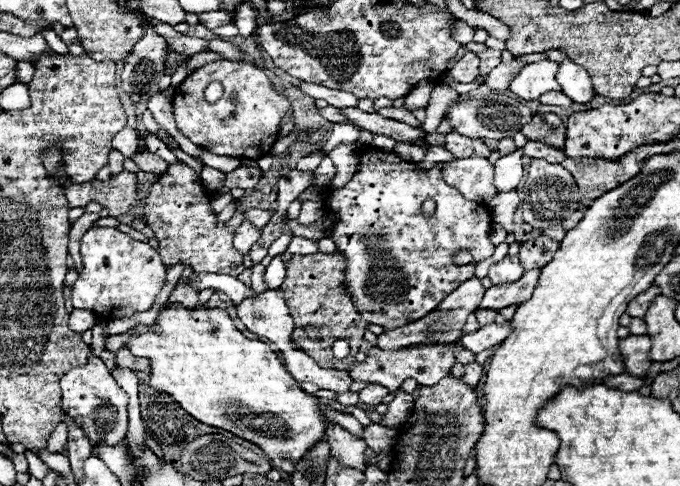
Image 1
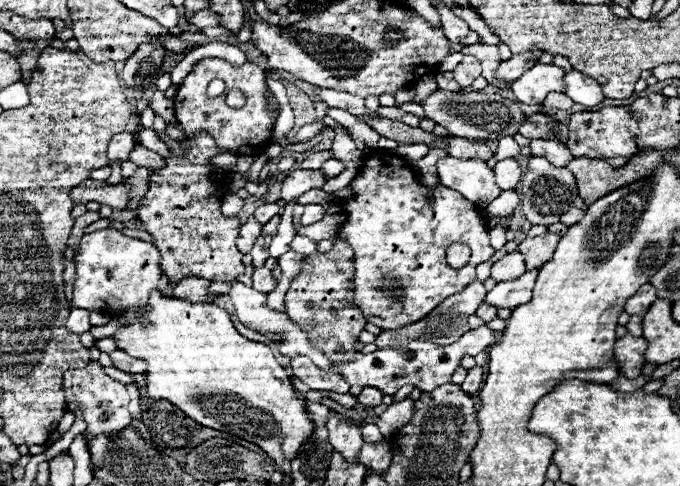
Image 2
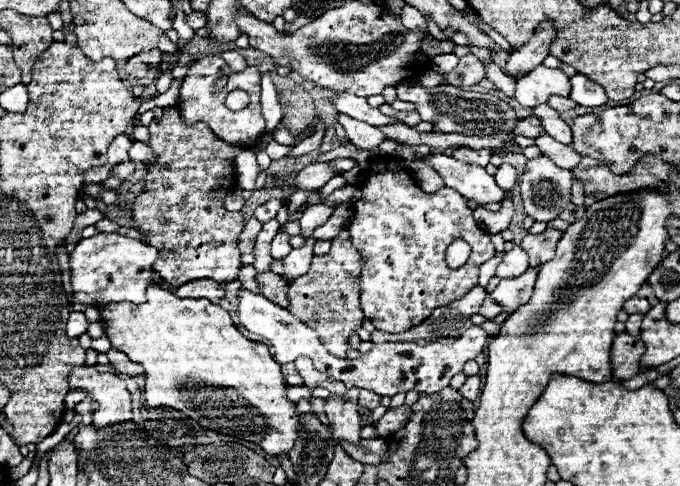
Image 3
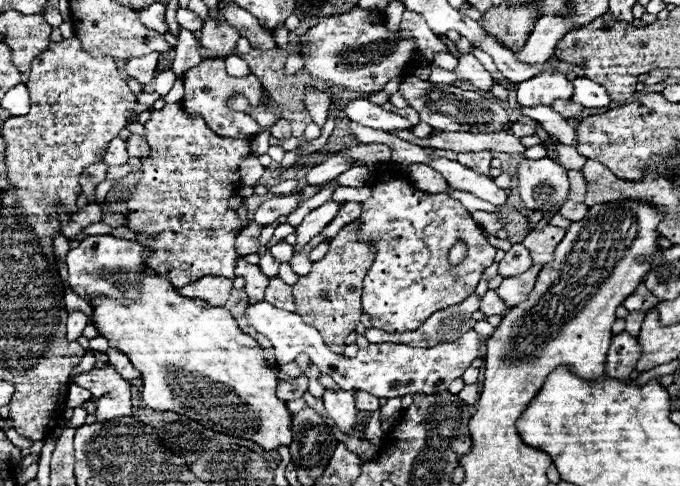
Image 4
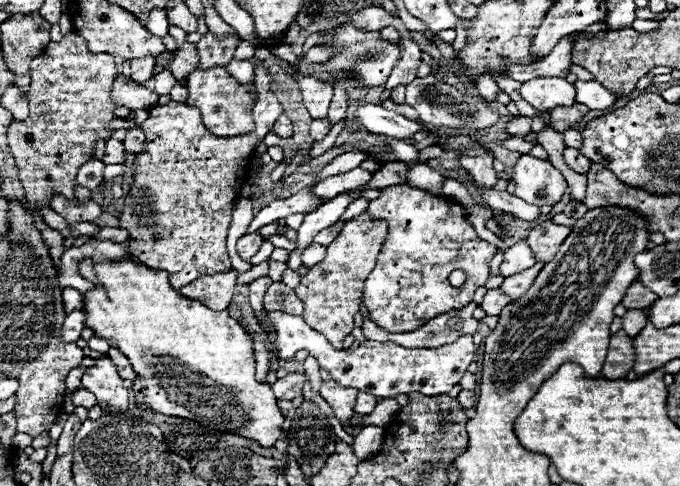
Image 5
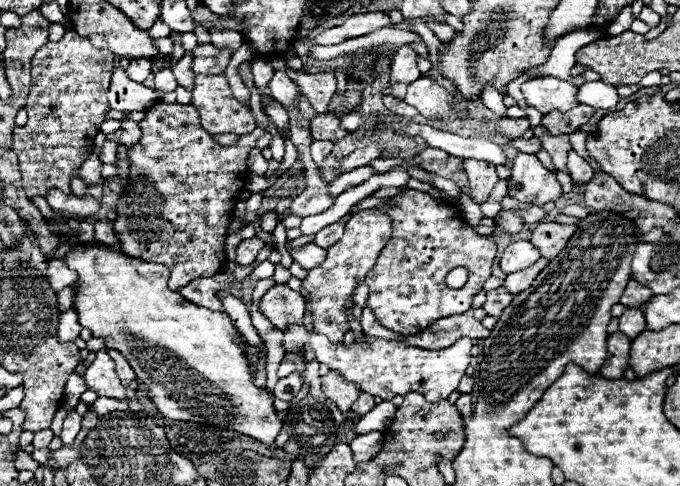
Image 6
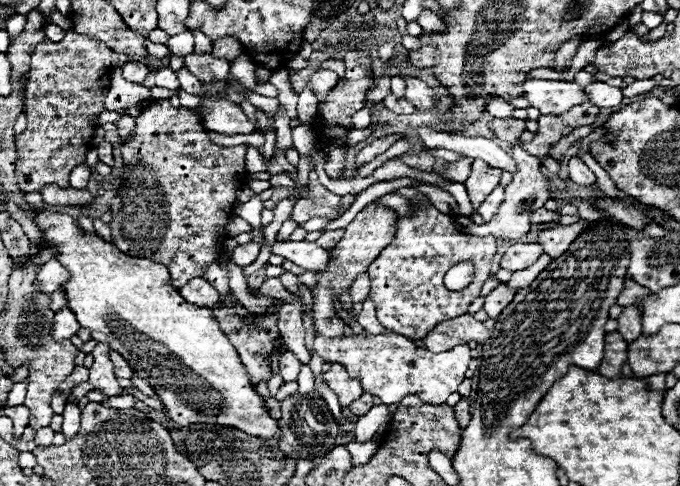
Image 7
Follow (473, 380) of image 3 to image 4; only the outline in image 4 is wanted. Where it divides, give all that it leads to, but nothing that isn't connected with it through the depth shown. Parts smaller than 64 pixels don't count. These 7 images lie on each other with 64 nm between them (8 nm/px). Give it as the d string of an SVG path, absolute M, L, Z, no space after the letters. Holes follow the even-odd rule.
M468 384L468 386L464 386L458 396L460 396L464 402L468 402L468 404L476 404L476 400L478 400L478 384Z

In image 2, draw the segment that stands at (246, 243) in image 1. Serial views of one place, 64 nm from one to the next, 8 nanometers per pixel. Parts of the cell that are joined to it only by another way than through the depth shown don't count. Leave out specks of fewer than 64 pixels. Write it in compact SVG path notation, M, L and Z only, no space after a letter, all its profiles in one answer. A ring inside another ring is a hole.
M250 216L242 226L240 226L240 234L238 234L238 240L236 240L236 246L242 254L248 254L254 246L254 242L258 240L260 236L260 230L262 226L258 226L258 222L254 222L254 218Z

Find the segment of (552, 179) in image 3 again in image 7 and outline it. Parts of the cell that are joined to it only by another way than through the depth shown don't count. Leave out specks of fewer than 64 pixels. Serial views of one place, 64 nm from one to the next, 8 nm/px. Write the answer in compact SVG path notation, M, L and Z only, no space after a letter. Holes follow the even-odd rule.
M514 142L512 144L512 158L516 160L516 172L514 172L514 178L512 182L506 186L506 196L504 196L504 202L502 206L498 208L498 214L486 222L484 226L482 224L474 224L472 220L468 218L458 218L458 230L466 230L470 234L478 234L478 236L498 236L498 238L504 238L504 240L518 240L522 238L524 234L528 234L530 230L530 214L538 208L542 208L546 204L546 200L550 200L554 196L554 190L552 190L552 184L548 182L548 178L542 174L542 166L540 166L540 160L528 152L524 152L520 148L520 142Z

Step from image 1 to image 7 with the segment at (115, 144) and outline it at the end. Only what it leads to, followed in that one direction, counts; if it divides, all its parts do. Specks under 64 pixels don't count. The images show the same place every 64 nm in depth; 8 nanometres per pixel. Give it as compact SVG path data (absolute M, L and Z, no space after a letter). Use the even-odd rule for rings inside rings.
M100 142L98 144L98 158L100 162L112 166L114 164L114 156L112 156L112 144L110 142Z

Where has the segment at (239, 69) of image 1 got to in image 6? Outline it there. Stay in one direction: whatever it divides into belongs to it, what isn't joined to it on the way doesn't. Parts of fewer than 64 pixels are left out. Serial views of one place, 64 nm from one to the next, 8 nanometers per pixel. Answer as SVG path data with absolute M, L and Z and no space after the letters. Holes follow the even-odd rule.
M224 72L222 74L196 74L194 88L192 88L192 106L198 108L202 126L210 134L236 134L236 136L240 136L240 134L250 134L256 128L256 120L254 120L252 110L232 96Z

